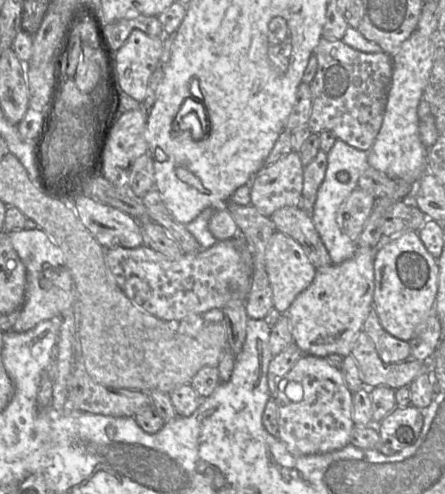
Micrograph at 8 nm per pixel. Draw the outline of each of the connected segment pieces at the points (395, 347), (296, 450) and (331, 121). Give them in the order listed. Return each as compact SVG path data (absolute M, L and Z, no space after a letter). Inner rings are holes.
M373 305L364 322L363 331L373 341L376 351L384 363L398 363L411 358L409 341L403 341L390 335L382 327Z
M304 354L293 366L286 377L279 383L275 399L278 410L278 438L294 455L312 455L333 452L350 443L354 427L352 419L353 393L346 386L340 369L332 366L324 357ZM291 382L300 383L303 387L303 398L299 402L291 401L286 395L286 387Z
M321 38L314 51L318 68L310 83L312 111L308 127L312 133L330 130L348 145L369 151L383 122L388 93L392 83L393 60L389 54L366 53L342 40Z

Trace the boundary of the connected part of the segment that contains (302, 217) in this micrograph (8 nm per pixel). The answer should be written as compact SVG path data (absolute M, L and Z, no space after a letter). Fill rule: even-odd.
M286 206L276 210L269 218L275 224L276 231L280 231L294 238L303 247L316 269L333 264L330 255L314 226L310 213L302 210L298 206Z

